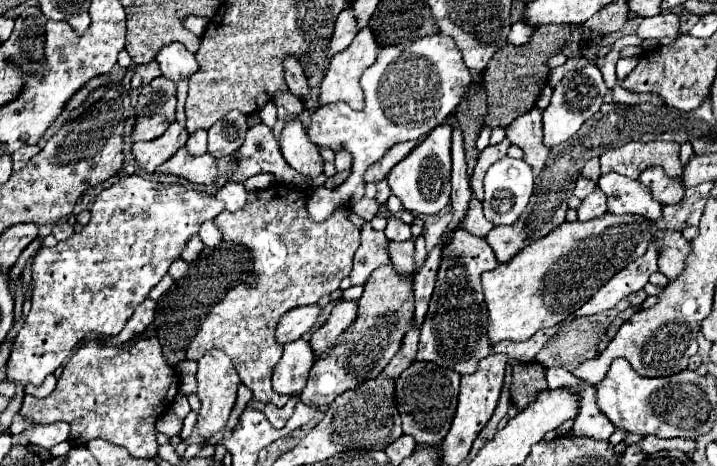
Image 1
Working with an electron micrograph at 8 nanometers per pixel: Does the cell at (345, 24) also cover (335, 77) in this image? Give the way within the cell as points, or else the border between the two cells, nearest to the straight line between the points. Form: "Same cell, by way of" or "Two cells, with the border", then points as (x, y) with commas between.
Two cells, with the border (325, 68), (329, 66), (332, 57), (336, 53), (344, 51), (346, 47), (350, 46), (359, 30)

